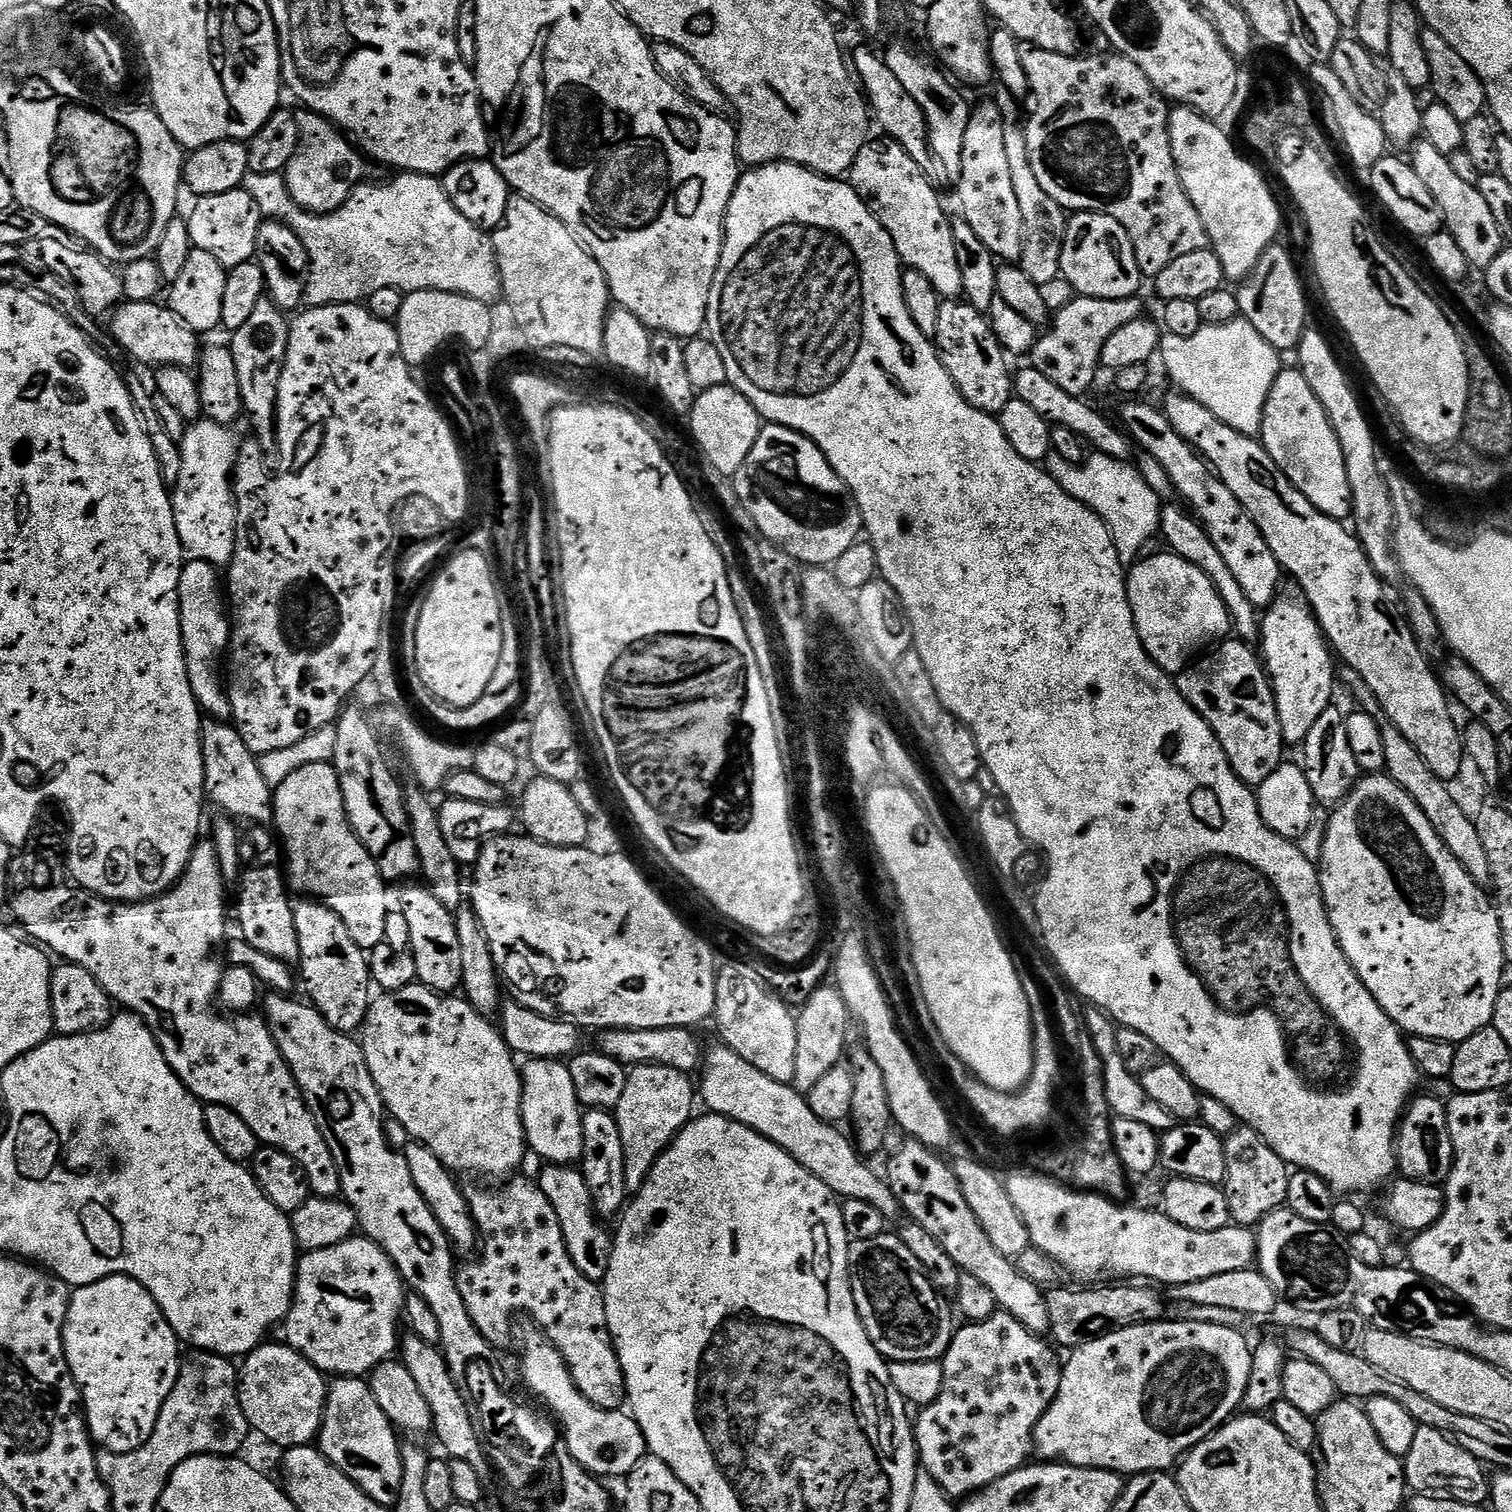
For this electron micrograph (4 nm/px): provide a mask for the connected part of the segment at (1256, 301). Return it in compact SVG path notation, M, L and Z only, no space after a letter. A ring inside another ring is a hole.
M1281 246L1265 250L1258 266L1247 280L1239 285L1235 293L1240 316L1266 338L1266 342L1281 354L1299 349L1308 324L1308 296L1304 293L1304 284L1300 281L1300 272L1292 261L1292 256Z

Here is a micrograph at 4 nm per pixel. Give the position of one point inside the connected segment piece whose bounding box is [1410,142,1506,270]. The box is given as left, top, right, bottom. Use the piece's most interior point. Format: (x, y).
(1469, 219)

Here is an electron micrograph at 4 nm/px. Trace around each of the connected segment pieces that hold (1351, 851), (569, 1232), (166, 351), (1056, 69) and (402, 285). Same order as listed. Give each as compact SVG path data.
M1368 774L1362 779L1357 781L1352 793L1347 796L1343 804L1339 805L1335 809L1336 812L1328 820L1327 826L1323 829L1323 841L1322 847L1318 853L1318 871L1320 874L1320 889L1324 895L1324 904L1328 908L1328 917L1332 923L1332 929L1334 934L1338 938L1340 943L1340 949L1346 954L1348 964L1358 974L1360 981L1366 986L1366 990L1370 990L1370 994L1374 994L1374 998L1378 1002L1378 1006L1382 1006L1382 1010L1398 1025L1400 1031L1408 1036L1421 1036L1422 1038L1438 1038L1439 1040L1445 1040L1451 1044L1460 1044L1466 1038L1470 1038L1474 1034L1478 1034L1483 1028L1489 1027L1492 1023L1492 1015L1494 1014L1494 1002L1498 1002L1500 993L1502 991L1502 985L1504 980L1504 967L1506 967L1506 961L1504 958L1504 947L1502 946L1502 930L1500 929L1500 913L1494 903L1493 897L1488 896L1483 887L1474 882L1474 878L1470 878L1470 874L1466 874L1466 870L1458 862L1458 858L1454 858L1454 854L1450 854L1450 850L1442 842L1442 838L1438 838L1438 834L1434 834L1434 826L1430 826L1430 818L1426 818L1426 814L1422 814L1422 810L1418 810L1418 802L1414 802L1414 798L1410 798L1410 794L1406 794L1406 790L1402 790L1402 786L1398 786L1398 782L1391 780L1387 774Z
M548 1164L543 1169L538 1183L542 1194L550 1198L550 1206L554 1206L554 1214L558 1214L558 1226L562 1226L562 1238L566 1242L566 1250L574 1266L578 1266L578 1270L586 1278L597 1282L603 1281L610 1266L614 1236L611 1231L607 1232L600 1225L603 1223L601 1217L596 1214L590 1186L586 1186L583 1171L576 1166Z
M128 300L117 307L112 320L112 336L137 360L140 364L152 364L156 368L169 368L169 366L178 366L189 370L197 367L198 361L202 356L202 344L199 344L197 333L186 327L174 314L171 308L160 302L147 300L146 302L134 302Z
M1031 46L1021 47L1020 53L1022 54L1022 66L1028 75L1030 100L1036 103L1032 117L1029 120L1027 117L1024 137L1026 138L1026 146L1030 150L1030 166L1034 166L1034 175L1038 177L1038 183L1042 185L1042 190L1046 190L1046 194L1050 194L1050 198L1054 198L1054 202L1058 202L1058 206L1062 206L1069 213L1101 212L1117 220L1126 230L1126 234L1134 246L1141 277L1154 278L1158 274L1162 274L1162 270L1166 270L1166 266L1170 266L1170 262L1183 258L1186 254L1194 254L1194 250L1209 247L1210 241L1202 226L1202 218L1198 214L1198 210L1194 210L1194 202L1190 202L1190 198L1180 181L1180 171L1177 170L1174 162L1172 139L1168 133L1169 105L1164 97L1152 87L1150 78L1146 78L1146 74L1142 74L1142 66L1130 62L1130 58L1119 54L1111 54L1112 56L1087 56L1087 54L1063 56L1062 54L1054 54L1050 50Z
M249 172L242 185L243 191L253 194L264 192L262 208L269 217L284 218L306 246L310 271L308 288L304 292L304 304L321 308L327 304L360 304L374 294L374 290L393 288L405 294L410 292L449 292L459 296L472 296L489 306L501 303L504 282L500 279L500 267L491 235L470 222L454 206L447 196L443 183L437 177L423 176L417 172L396 174L389 184L357 184L352 197L336 212L317 214L293 210L292 196L279 172L258 174Z

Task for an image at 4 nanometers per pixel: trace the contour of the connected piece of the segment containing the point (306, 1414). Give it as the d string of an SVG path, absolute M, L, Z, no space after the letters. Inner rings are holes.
M265 1342L243 1357L238 1372L242 1410L255 1435L265 1436L280 1450L303 1448L319 1437L330 1384L305 1356L286 1343L272 1343Z

